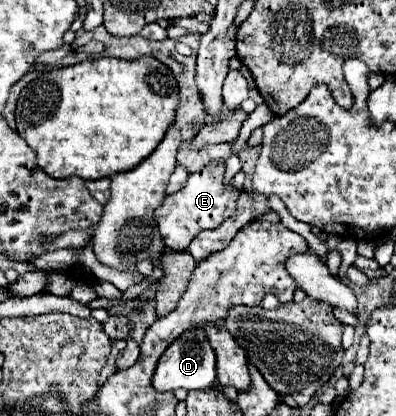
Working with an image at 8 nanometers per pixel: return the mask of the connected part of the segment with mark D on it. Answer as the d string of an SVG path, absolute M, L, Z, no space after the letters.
M197 329L193 331L185 331L183 335L179 335L169 347L167 351L159 357L155 373L153 373L153 389L155 391L175 391L179 387L193 391L193 389L207 389L217 381L215 375L215 357L213 357L213 349L209 345L209 341L205 341L205 337L201 337L201 333L197 333Z

